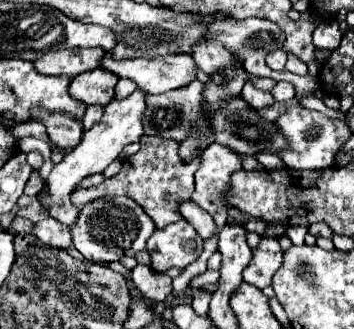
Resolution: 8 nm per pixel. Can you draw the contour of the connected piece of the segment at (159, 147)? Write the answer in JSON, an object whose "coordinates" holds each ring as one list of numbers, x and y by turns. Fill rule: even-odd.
{"coordinates":[[145,135,141,139,141,149,133,157,123,161,123,167,115,177,105,179,101,185,93,189,73,191,73,205,81,209,85,207,85,203,99,199,103,195,109,195,109,197,125,195,129,199,135,199,135,203,143,207,143,211,153,219,157,227,167,227,182,219,179,205,185,201,191,201,193,183,195,183,193,175,199,165,201,165,201,155,197,155,197,159,191,159,191,163,181,163,181,155,177,155,177,141]]}

